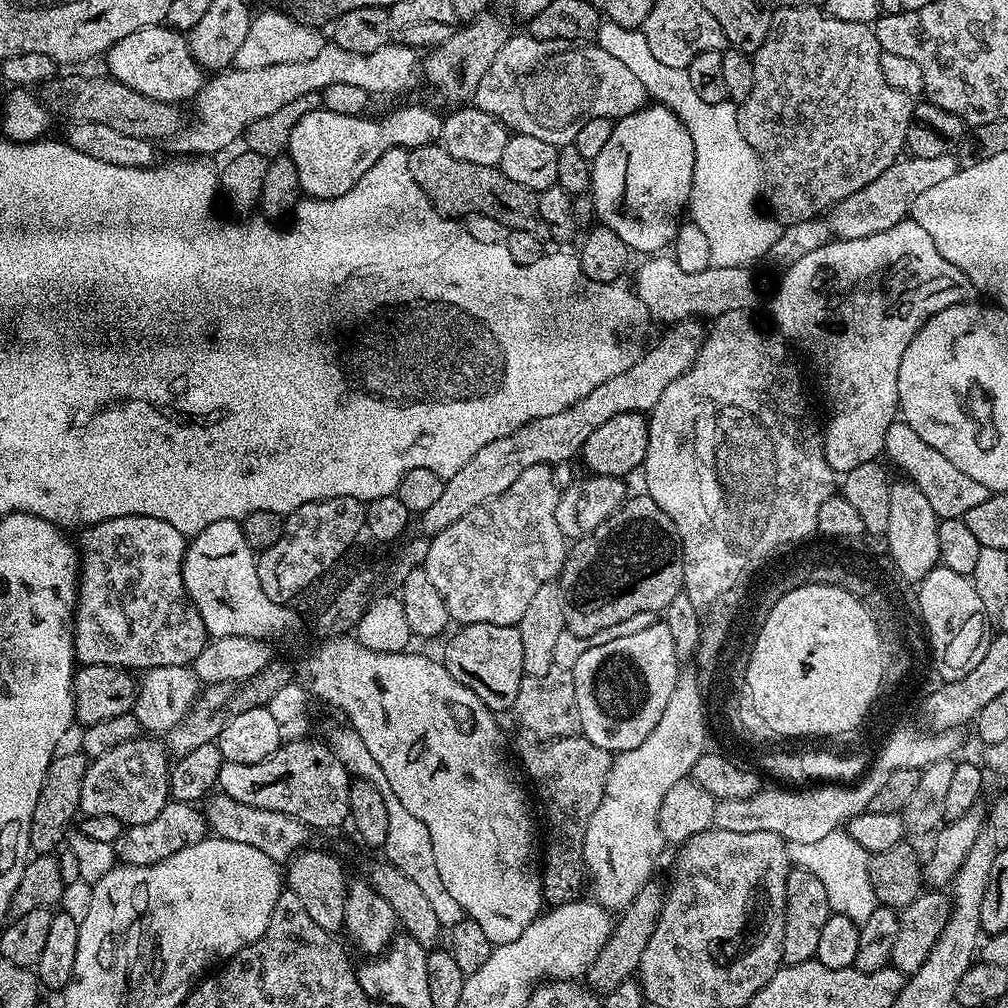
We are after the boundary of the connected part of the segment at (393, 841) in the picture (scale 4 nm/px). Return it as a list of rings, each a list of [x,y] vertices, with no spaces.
[[[340,724],[330,725],[322,733],[323,739],[330,751],[347,766],[353,777],[374,782],[374,787],[381,792],[383,800],[386,801],[386,814],[390,814],[390,827],[386,830],[386,842],[382,852],[383,855],[388,855],[385,856],[387,863],[402,870],[402,874],[406,874],[406,878],[410,878],[426,893],[426,898],[430,901],[434,914],[438,914],[438,922],[441,926],[457,924],[460,920],[465,919],[464,911],[462,906],[458,906],[458,902],[454,902],[454,897],[446,891],[446,886],[442,886],[442,878],[438,878],[438,866],[434,862],[430,830],[426,830],[426,826],[422,826],[422,822],[418,822],[418,818],[414,818],[414,814],[410,814],[410,810],[406,810],[406,806],[402,806],[402,802],[398,802],[398,794],[394,794],[382,766],[378,766],[374,754],[370,754],[366,742],[362,742],[362,738],[358,738],[358,734],[350,726]]]

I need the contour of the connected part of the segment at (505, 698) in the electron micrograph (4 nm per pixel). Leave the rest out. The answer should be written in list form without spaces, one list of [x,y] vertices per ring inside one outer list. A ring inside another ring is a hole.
[[[478,622],[465,624],[451,633],[452,641],[442,655],[442,663],[451,676],[482,698],[497,714],[507,713],[518,698],[518,686],[525,676],[522,662],[522,634],[511,624]]]

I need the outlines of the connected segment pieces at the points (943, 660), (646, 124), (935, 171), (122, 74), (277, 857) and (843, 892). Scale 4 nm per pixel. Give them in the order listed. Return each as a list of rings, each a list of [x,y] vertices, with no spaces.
[[[943,566],[933,568],[931,574],[918,584],[918,616],[926,620],[927,635],[933,638],[940,672],[950,677],[960,676],[961,672],[970,674],[974,666],[962,664],[964,644],[988,644],[990,639],[990,620],[985,615],[982,601],[971,579],[962,574],[954,574],[954,570]]]
[[[656,102],[640,111],[621,116],[612,125],[610,142],[602,146],[596,160],[591,161],[590,195],[595,204],[595,215],[633,253],[660,254],[676,237],[680,215],[689,207],[694,182],[694,142],[688,128],[665,104]]]
[[[952,154],[938,158],[918,158],[913,155],[901,158],[895,164],[891,164],[885,172],[878,174],[874,182],[849,196],[844,196],[831,206],[831,231],[839,239],[849,240],[866,238],[870,234],[888,230],[890,226],[894,226],[909,215],[914,198],[918,198],[918,194],[930,190],[930,186],[938,186],[938,182],[946,182],[946,178],[950,178],[957,170],[958,163],[956,164]]]
[[[152,24],[149,28],[134,30],[134,34],[126,34],[126,38],[114,42],[114,46],[106,53],[107,60],[106,72],[111,79],[130,86],[130,90],[136,90],[138,94],[146,94],[146,98],[161,100],[167,104],[176,104],[181,102],[180,100],[191,101],[206,83],[205,69],[201,68],[190,54],[187,39],[174,29],[160,24]]]
[[[223,794],[209,795],[206,802],[208,802],[208,808],[206,807],[208,827],[221,840],[242,842],[242,846],[254,846],[254,850],[262,850],[266,858],[277,862],[291,860],[307,845],[304,843],[310,835],[308,825],[290,814],[278,810],[262,810],[262,806],[248,806]]]
[[[837,830],[826,834],[826,838],[818,838],[818,842],[806,842],[795,845],[794,860],[797,865],[822,882],[826,888],[829,909],[837,916],[850,918],[856,924],[863,924],[878,906],[874,888],[870,882],[868,863],[870,853],[848,835],[847,831]]]

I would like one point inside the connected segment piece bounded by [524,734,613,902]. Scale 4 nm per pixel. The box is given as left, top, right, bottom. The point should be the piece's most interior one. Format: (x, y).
(568, 773)

